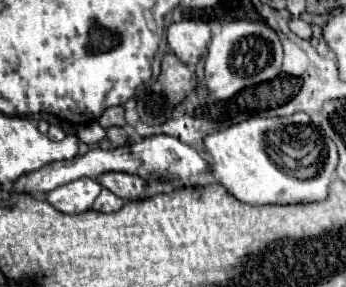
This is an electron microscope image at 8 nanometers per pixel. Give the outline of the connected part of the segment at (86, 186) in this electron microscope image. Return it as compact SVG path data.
M80 178L80 180L68 182L66 186L54 188L50 194L46 194L46 200L64 214L78 214L92 208L100 190L102 186L96 180Z

